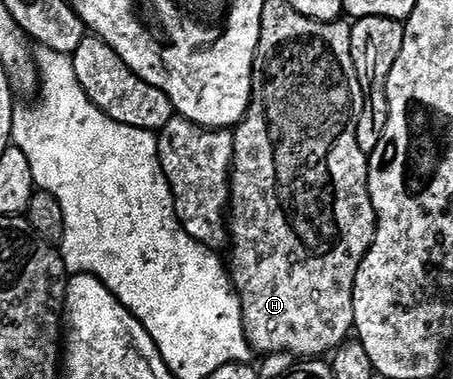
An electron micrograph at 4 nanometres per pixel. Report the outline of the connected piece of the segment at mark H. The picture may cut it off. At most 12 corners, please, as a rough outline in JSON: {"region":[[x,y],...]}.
{"region":[[255,51],[229,274],[252,352],[352,330],[375,236],[355,66]]}

